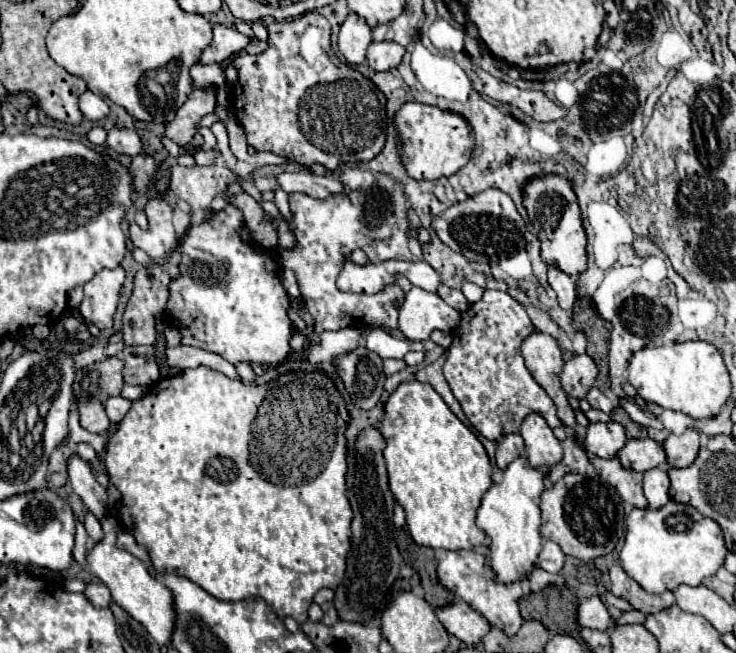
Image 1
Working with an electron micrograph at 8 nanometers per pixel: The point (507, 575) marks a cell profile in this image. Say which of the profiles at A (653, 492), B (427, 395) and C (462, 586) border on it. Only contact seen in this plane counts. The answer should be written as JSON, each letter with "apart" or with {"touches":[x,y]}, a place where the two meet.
{"A":"apart","B":{"touches":[477,510]},"C":{"touches":[495,573]}}

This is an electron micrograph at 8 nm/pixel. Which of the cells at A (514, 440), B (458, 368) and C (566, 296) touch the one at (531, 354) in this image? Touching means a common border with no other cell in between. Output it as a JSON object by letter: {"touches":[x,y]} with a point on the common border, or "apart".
{"A":"apart","B":{"touches":[537,381]},"C":"apart"}

